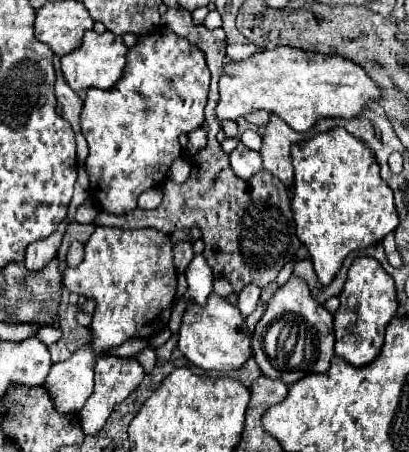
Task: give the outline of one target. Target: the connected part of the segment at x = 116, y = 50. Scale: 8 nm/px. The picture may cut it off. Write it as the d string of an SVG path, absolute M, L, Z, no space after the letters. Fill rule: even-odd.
M87 31L83 37L83 43L79 49L75 49L73 53L61 57L61 71L69 83L69 87L77 93L83 93L89 87L97 87L97 89L111 89L125 71L125 55L127 55L129 47L123 43L123 37L113 35L109 31L105 31L103 35L95 33L95 31Z

